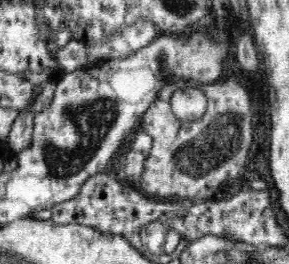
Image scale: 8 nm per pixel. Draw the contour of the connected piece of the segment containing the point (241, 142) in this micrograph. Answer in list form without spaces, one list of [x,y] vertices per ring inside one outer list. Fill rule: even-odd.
[[[233,75],[209,84],[194,82],[195,88],[205,93],[208,103],[203,118],[193,122],[176,118],[170,106],[172,94],[183,88],[183,82],[184,79],[169,81],[140,121],[141,132],[151,136],[152,150],[138,188],[161,202],[191,203],[206,195],[213,198],[225,180],[235,178],[243,170],[255,142],[249,91]]]

